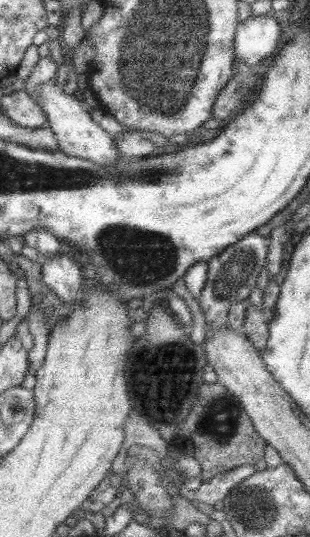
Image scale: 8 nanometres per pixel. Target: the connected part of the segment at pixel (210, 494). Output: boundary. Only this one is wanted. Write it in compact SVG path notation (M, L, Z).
M241 465L218 474L202 482L193 490L193 499L205 505L213 505L227 495L243 479L250 477L255 472L255 465Z

